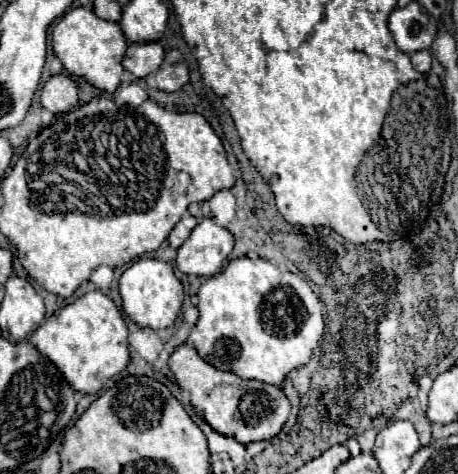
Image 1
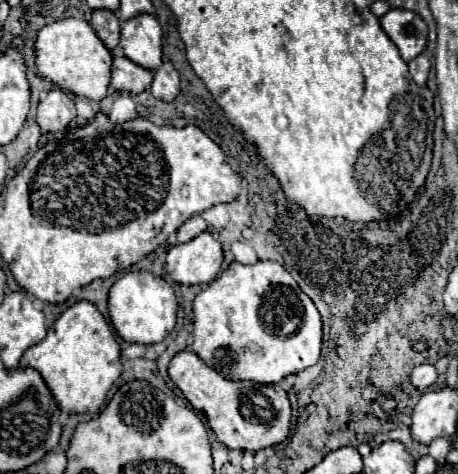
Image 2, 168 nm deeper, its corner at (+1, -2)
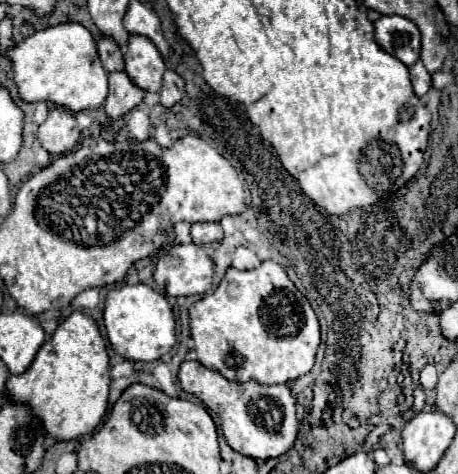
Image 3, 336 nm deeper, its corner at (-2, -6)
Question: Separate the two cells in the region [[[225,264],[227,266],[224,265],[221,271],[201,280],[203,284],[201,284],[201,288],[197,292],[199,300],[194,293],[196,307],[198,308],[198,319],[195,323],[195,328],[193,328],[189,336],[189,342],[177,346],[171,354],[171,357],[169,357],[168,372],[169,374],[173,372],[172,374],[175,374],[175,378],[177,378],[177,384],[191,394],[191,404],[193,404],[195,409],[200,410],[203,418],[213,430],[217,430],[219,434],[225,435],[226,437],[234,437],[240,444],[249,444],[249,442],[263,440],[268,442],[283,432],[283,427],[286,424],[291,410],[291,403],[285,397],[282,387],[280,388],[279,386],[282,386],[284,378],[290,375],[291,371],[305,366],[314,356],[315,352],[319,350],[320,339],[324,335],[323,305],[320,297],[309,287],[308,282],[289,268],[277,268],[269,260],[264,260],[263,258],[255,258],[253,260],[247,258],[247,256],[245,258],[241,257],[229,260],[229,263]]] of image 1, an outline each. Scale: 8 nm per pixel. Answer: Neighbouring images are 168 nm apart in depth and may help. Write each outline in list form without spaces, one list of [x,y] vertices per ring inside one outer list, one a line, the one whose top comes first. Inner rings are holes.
[[[245,256],[245,258],[241,257],[229,260],[229,263],[225,264],[227,266],[224,265],[221,271],[216,272],[213,276],[208,276],[201,280],[203,284],[201,284],[201,288],[199,288],[199,292],[197,292],[199,300],[194,293],[196,298],[196,307],[198,308],[198,319],[195,323],[195,328],[193,328],[193,331],[189,336],[189,343],[193,348],[195,348],[195,350],[197,350],[197,354],[199,354],[205,362],[212,364],[213,367],[218,370],[233,372],[233,374],[236,374],[239,378],[259,380],[259,382],[263,382],[264,384],[278,387],[282,386],[284,378],[290,375],[291,371],[305,366],[305,364],[307,364],[314,356],[315,352],[319,350],[320,339],[322,339],[322,336],[324,335],[322,301],[309,287],[310,285],[308,282],[302,279],[298,273],[294,273],[289,268],[277,268],[277,266],[269,262],[269,260],[264,260],[263,258],[255,258],[253,260]]]
[[[190,343],[175,348],[168,360],[169,374],[175,374],[177,384],[191,394],[191,404],[200,410],[207,424],[226,437],[234,437],[240,444],[270,441],[283,432],[291,403],[282,387],[239,378],[233,372],[221,371],[205,362]]]

